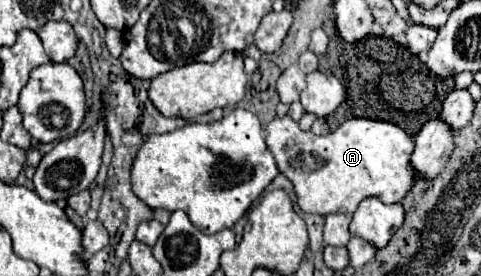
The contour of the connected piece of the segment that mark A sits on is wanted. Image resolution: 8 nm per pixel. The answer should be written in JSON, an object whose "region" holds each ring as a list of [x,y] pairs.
{"region":[[[284,116],[284,118],[274,118],[270,124],[266,124],[264,136],[270,152],[276,158],[278,170],[294,182],[298,206],[304,212],[320,216],[336,212],[352,214],[358,208],[358,204],[370,196],[380,198],[384,204],[402,202],[416,180],[416,172],[410,162],[410,156],[414,152],[414,140],[400,126],[392,122],[352,118],[326,136],[314,136],[312,132],[302,132],[290,116]]]}

